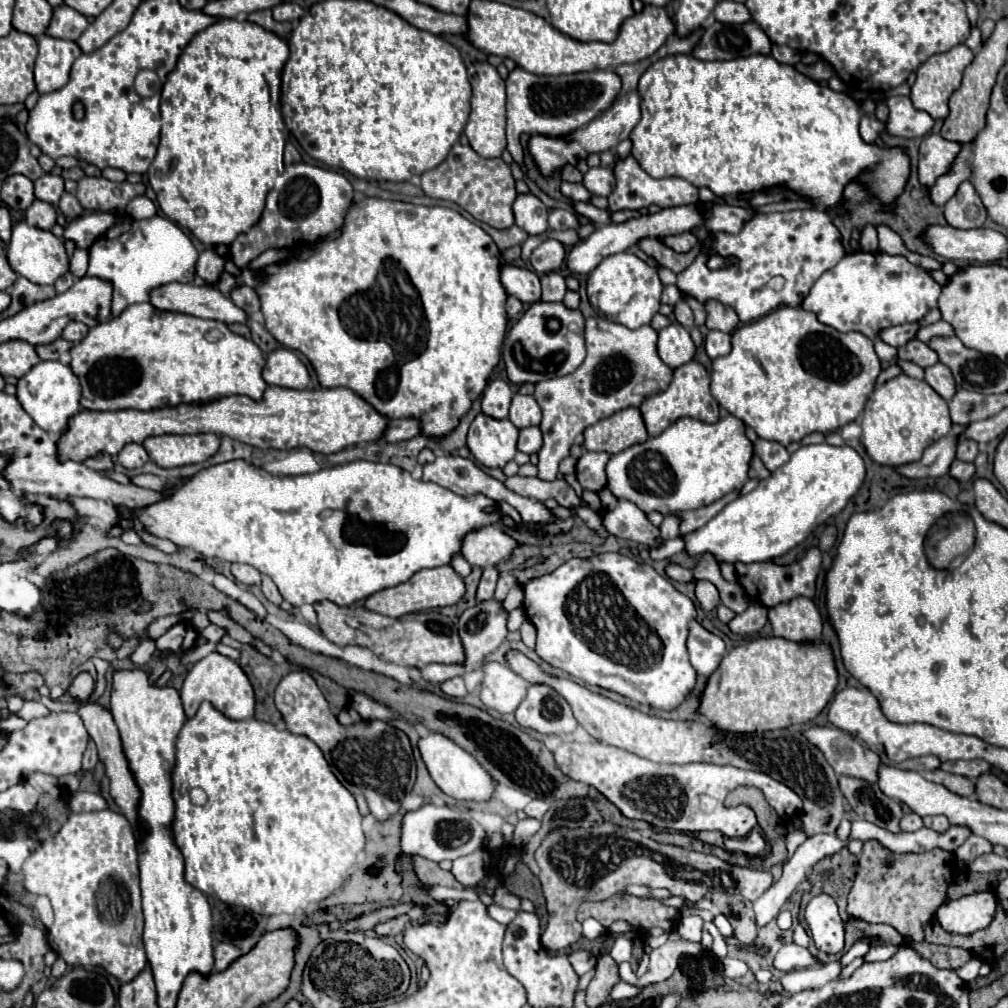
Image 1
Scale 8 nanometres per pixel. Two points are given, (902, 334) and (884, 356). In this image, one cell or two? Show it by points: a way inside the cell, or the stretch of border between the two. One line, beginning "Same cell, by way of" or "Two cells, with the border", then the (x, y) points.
Two cells, with the border (879, 338), (882, 339), (884, 343), (887, 343), (889, 346), (898, 348)

